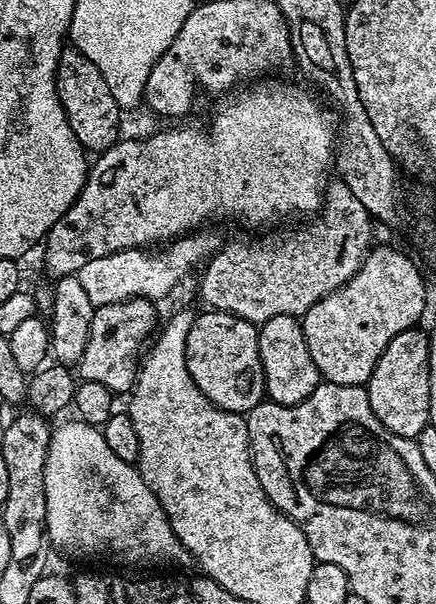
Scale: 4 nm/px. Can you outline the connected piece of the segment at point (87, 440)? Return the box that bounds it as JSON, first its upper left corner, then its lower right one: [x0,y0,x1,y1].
[43,419,190,571]

